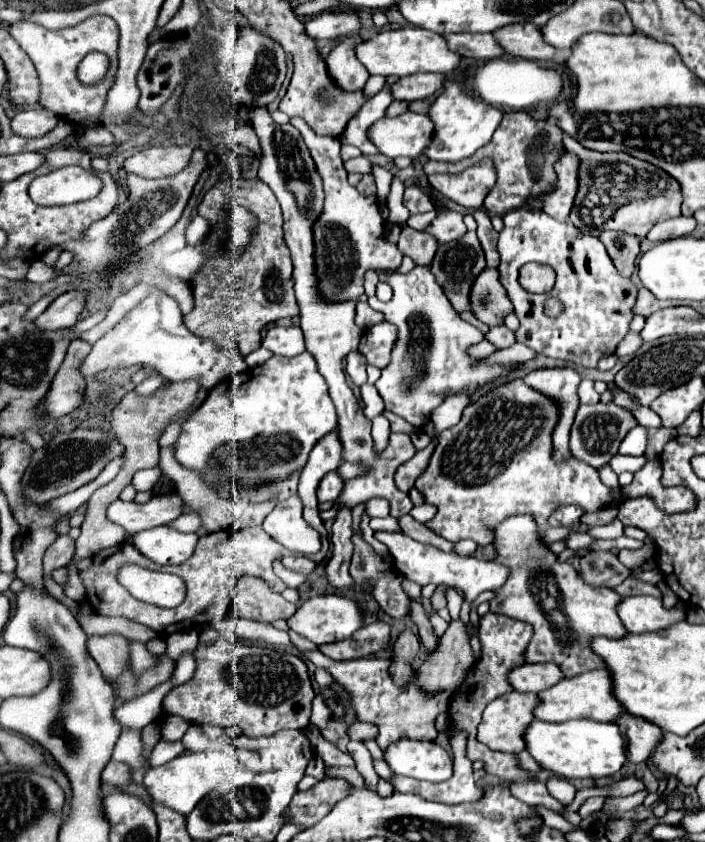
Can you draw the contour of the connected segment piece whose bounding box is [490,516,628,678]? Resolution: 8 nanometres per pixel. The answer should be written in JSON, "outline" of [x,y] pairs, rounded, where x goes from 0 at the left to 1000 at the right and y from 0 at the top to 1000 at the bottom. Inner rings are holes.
{"outline":[[[723,613],[704,627],[704,667],[726,675],[726,686],[715,698],[704,701],[706,708],[695,713],[695,724],[718,729],[732,736],[746,736],[757,743],[757,755],[746,772],[749,786],[786,786],[797,793],[803,805],[820,803],[834,796],[860,793],[857,784],[840,774],[840,758],[885,758],[891,748],[877,734],[874,720],[882,708],[865,698],[834,698],[809,670],[789,667],[789,660],[766,644],[755,613]]]}

